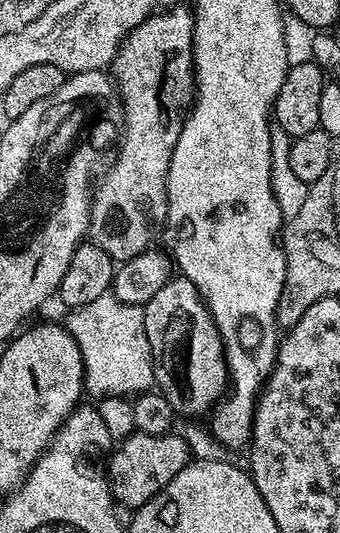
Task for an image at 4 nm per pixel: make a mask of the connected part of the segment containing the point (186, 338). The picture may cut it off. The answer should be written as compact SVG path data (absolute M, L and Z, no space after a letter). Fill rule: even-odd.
M173 275L142 307L154 362L155 387L170 402L173 413L181 412L184 416L211 413L229 391L228 363L218 326L194 282Z

